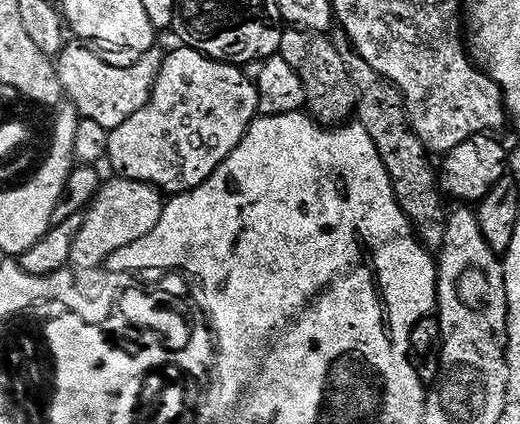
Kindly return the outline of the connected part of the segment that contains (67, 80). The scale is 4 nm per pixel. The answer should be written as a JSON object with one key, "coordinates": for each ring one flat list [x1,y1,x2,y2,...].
{"coordinates":[[72,43,65,44,64,50,60,52,60,54,55,58,54,64,56,67,56,74,58,75,58,79,62,83,62,87,64,88,64,96,67,98,71,104,75,105,77,114,83,119,94,119,94,123,102,123,102,127,106,127,109,131,113,129,117,129,119,125,122,123,126,123,126,119,130,119,130,115,134,115,134,111,142,111,142,107,146,107,146,103,150,99,150,95,152,94,152,88,154,87,154,83,158,79,158,71,162,67,162,63,164,62,164,58,166,56,165,50,160,50,160,47,153,47,150,51,146,51,145,53,139,54,135,58,136,61,133,65,111,65,108,61,103,61,102,58,99,57,98,54,95,53,95,48,89,47,84,43,75,43,76,45,72,45]]}

